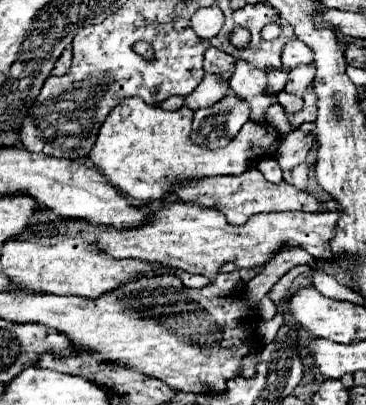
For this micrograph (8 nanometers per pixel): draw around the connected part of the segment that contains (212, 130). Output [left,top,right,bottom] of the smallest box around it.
[191,96,249,148]

